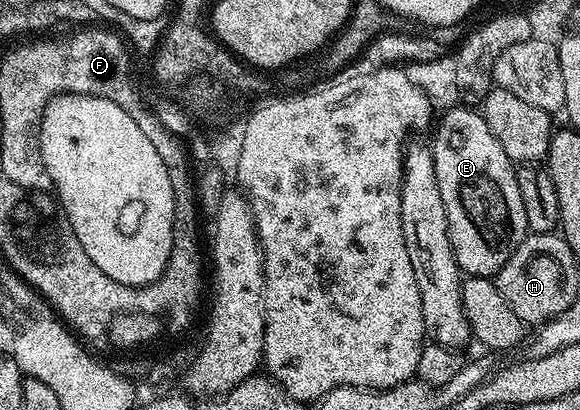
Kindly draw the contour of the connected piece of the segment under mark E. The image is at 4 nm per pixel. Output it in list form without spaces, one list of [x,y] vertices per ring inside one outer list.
[[[454,107],[442,120],[439,118],[438,132],[432,138],[432,150],[434,153],[434,164],[436,165],[436,181],[440,185],[440,197],[444,201],[444,213],[448,213],[448,237],[452,241],[452,249],[454,256],[458,262],[458,270],[470,277],[493,277],[504,265],[504,261],[508,261],[508,257],[512,257],[514,252],[528,234],[526,226],[526,218],[524,217],[524,201],[520,201],[520,185],[518,184],[518,172],[515,164],[508,157],[508,153],[504,153],[504,145],[500,145],[500,141],[496,141],[496,137],[492,133],[492,129],[488,129],[488,121],[482,115],[481,110],[470,107]]]

